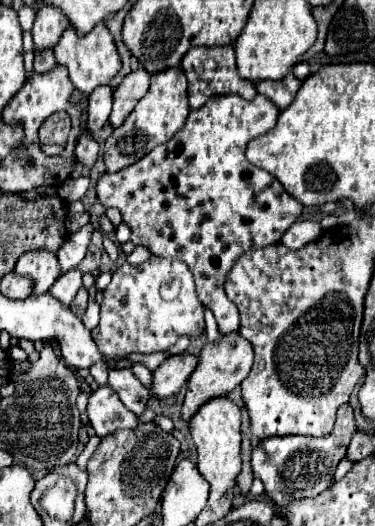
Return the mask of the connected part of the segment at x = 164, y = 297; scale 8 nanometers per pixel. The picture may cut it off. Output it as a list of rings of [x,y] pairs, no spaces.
[[[150,256],[144,264],[122,264],[102,294],[100,324],[92,338],[104,362],[118,362],[134,352],[152,354],[172,346],[180,336],[198,338],[204,324],[204,306],[194,290],[194,276],[182,260]]]

